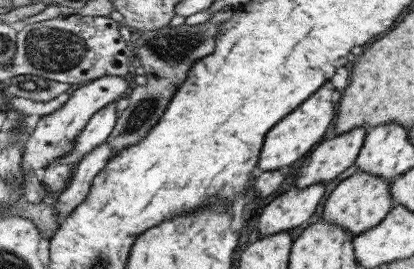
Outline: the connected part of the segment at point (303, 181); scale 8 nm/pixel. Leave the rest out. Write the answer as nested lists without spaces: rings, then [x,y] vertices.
[[[363,126],[344,134],[322,140],[305,157],[298,168],[298,177],[292,181],[295,188],[306,188],[317,182],[330,182],[352,166],[366,131]]]

